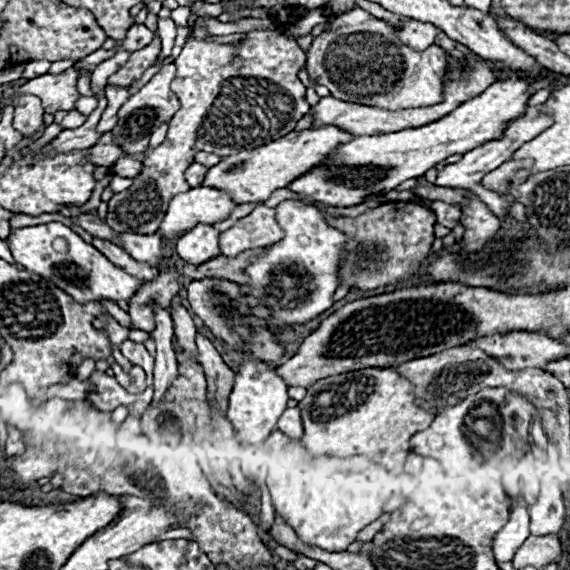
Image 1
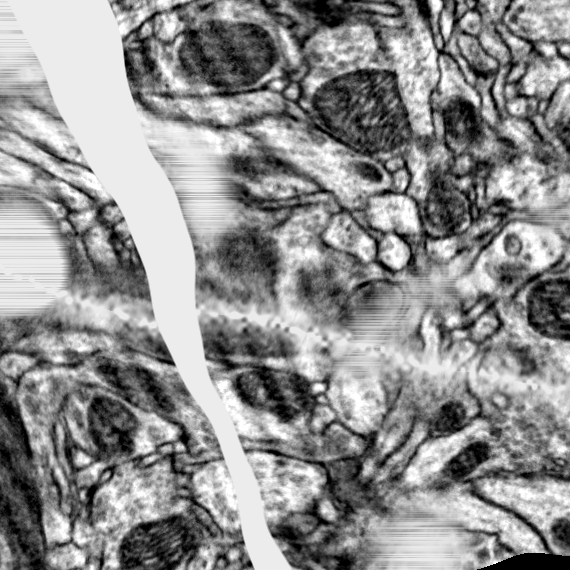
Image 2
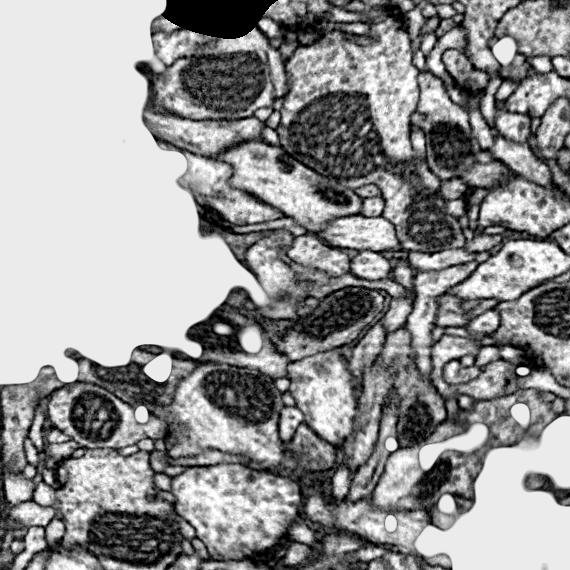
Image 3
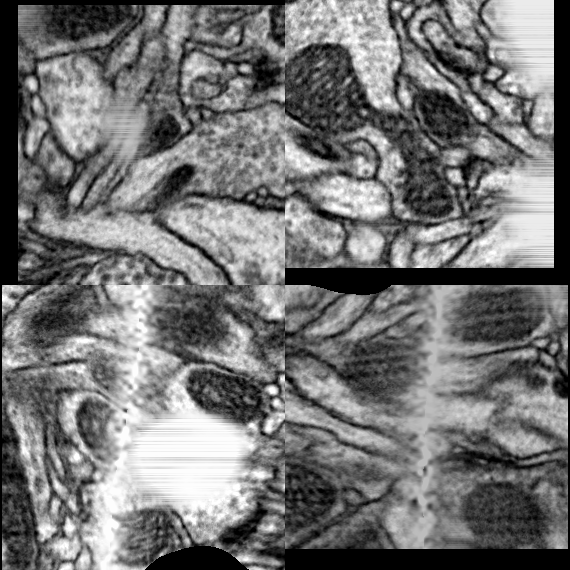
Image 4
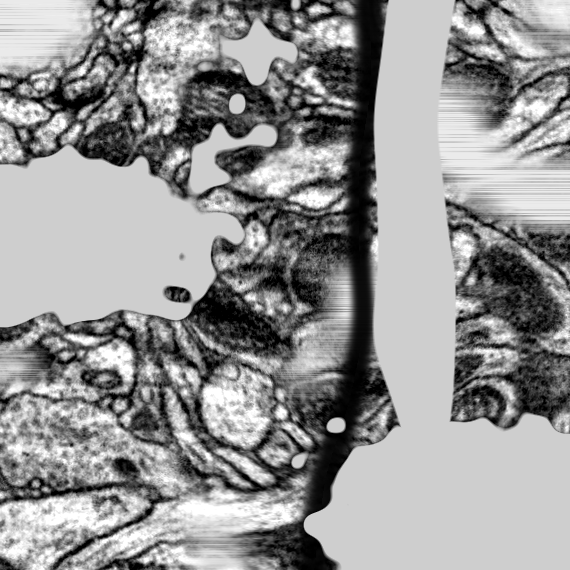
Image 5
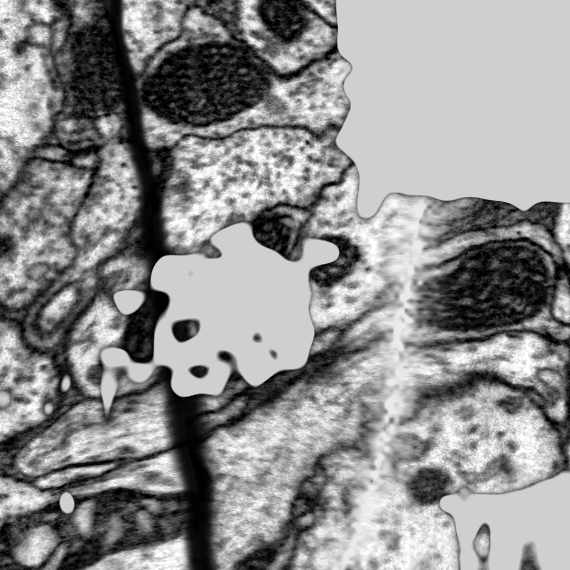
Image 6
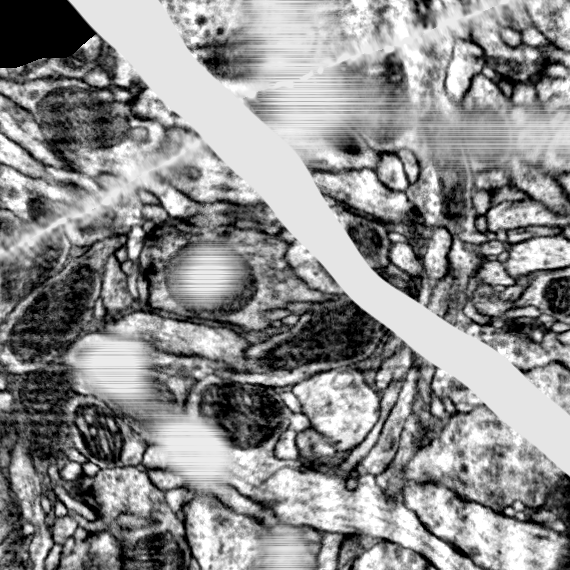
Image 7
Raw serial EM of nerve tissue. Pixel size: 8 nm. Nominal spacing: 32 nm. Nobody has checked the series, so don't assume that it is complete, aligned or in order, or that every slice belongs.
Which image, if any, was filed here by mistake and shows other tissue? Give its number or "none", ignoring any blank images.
6

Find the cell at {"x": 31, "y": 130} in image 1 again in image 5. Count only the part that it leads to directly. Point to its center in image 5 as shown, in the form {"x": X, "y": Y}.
{"x": 8, "y": 150}

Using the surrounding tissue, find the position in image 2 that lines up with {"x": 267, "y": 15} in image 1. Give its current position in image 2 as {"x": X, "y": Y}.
{"x": 351, "y": 9}

